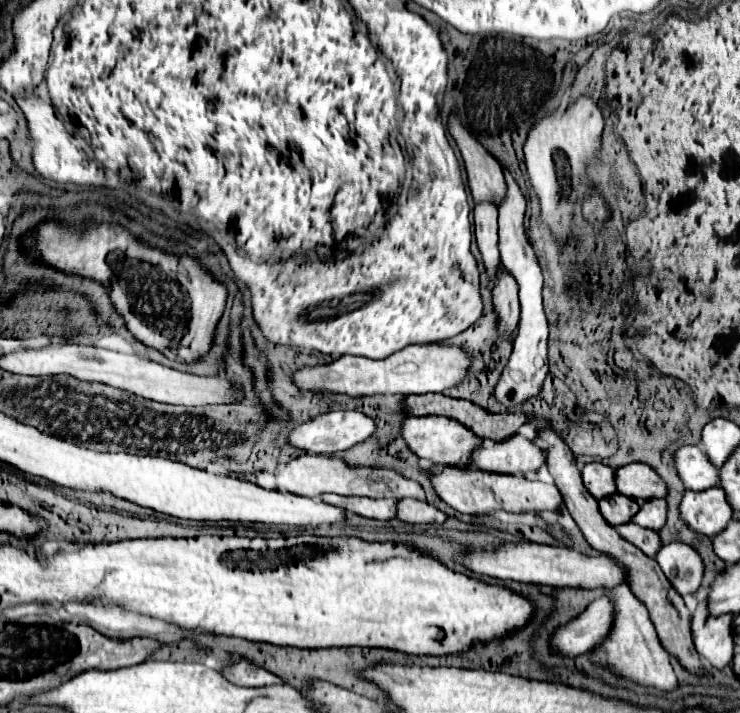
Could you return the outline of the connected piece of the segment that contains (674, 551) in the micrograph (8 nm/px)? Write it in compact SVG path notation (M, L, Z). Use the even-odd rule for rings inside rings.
M685 542L665 544L657 552L657 562L679 594L695 592L701 586L705 564L699 552L689 544Z

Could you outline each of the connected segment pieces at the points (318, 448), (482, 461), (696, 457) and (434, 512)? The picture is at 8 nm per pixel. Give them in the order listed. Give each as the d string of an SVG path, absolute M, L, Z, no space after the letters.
M329 412L329 414L321 414L301 426L289 430L287 442L297 448L315 452L315 454L335 454L339 450L347 450L359 442L373 438L375 432L377 432L375 422L361 412Z
M515 434L505 442L483 442L473 464L479 470L497 474L535 474L545 464L545 456L533 440Z
M683 446L675 456L679 478L689 490L719 486L719 468L715 468L699 446Z
M403 498L397 508L397 518L411 524L431 524L431 522L443 524L447 520L447 514L425 500Z

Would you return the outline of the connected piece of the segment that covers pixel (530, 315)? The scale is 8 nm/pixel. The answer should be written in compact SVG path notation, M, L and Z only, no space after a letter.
M501 166L501 168L503 168L507 192L497 208L499 210L499 220L497 220L499 222L499 254L501 254L503 266L509 268L509 272L519 282L521 320L519 320L519 334L515 338L513 354L501 372L501 378L493 390L493 396L501 404L503 412L511 412L541 392L543 380L549 374L549 364L547 364L547 318L545 318L543 302L541 302L543 276L541 276L541 268L537 264L537 256L535 256L535 252L529 244L529 238L525 236L525 228L523 228L525 196L521 192L519 184L513 180L511 172L505 166Z

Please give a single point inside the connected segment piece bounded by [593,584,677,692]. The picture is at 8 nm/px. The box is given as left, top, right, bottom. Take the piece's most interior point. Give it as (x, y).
(633, 649)

